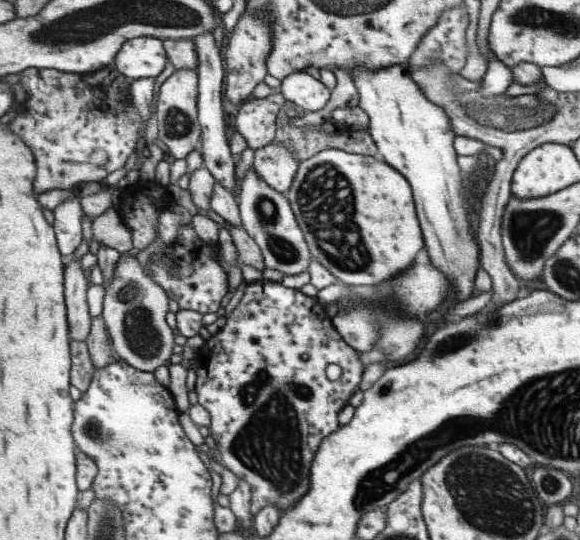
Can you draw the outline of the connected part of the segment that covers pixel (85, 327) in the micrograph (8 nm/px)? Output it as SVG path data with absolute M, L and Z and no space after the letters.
M66 257L65 295L71 326L71 341L87 341L92 331L92 315L88 302L89 279L81 267L81 258Z

